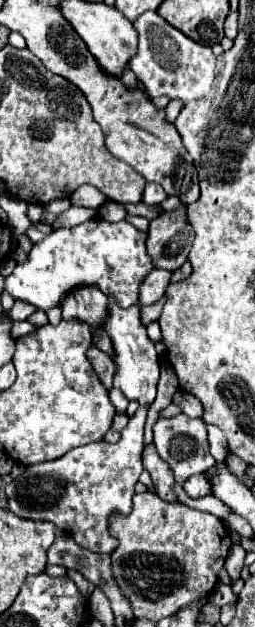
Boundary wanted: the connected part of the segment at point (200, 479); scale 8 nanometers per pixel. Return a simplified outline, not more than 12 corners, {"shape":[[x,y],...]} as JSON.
{"shape":[[211,469],[187,479],[183,489],[193,499],[211,493]]}

